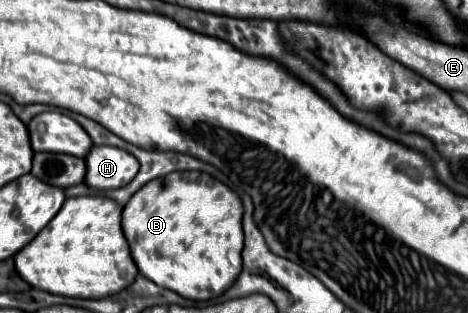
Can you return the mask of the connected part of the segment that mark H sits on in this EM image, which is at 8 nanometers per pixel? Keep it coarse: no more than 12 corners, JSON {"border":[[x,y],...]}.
{"border":[[92,147],[84,157],[92,189],[120,189],[138,173],[134,155]]}

